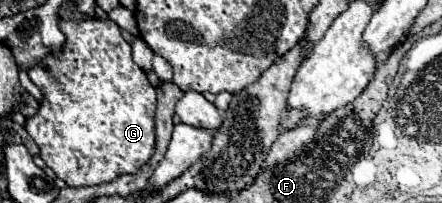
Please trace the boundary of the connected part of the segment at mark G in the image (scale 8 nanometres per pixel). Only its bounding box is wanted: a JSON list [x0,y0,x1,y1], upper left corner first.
[24,17,156,187]

